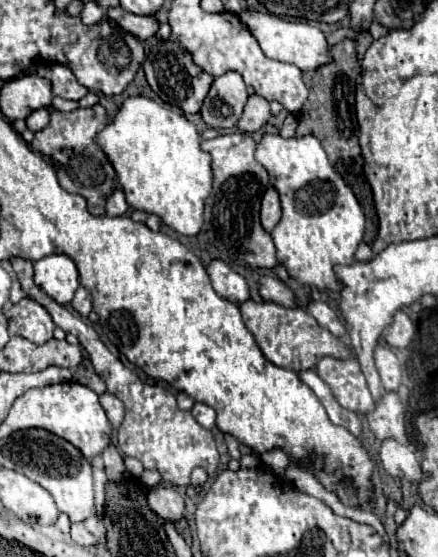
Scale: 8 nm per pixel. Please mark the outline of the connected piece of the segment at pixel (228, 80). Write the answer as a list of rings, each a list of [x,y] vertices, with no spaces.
[[[228,71],[214,79],[202,103],[200,115],[208,127],[232,129],[242,115],[246,99],[248,91],[242,75],[238,75],[236,71]]]

